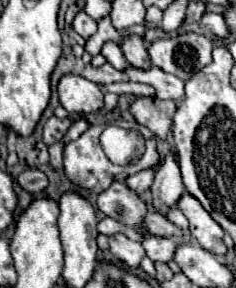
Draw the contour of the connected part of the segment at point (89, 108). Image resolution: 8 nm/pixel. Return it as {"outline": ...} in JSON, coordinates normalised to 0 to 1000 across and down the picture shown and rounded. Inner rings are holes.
{"outline":[[[284,257],[258,271],[250,299],[258,368],[292,396],[403,396],[436,375],[436,319],[386,278],[326,257]]]}

